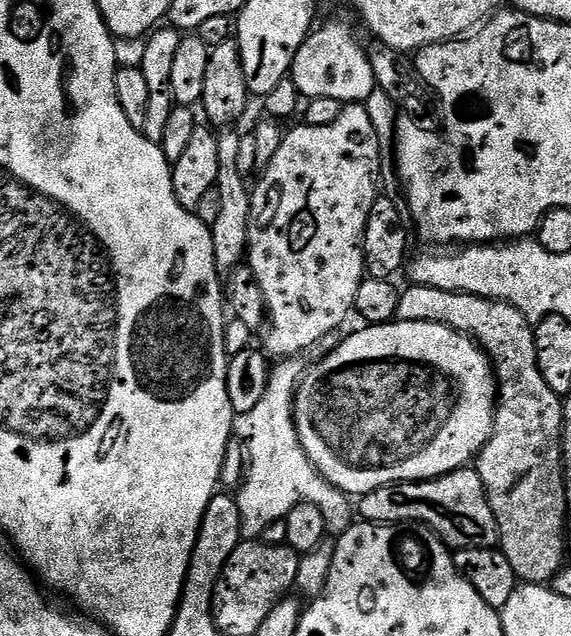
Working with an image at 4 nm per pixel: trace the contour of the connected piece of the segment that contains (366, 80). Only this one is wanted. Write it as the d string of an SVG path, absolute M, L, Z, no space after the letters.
M336 19L325 27L317 26L308 36L308 40L298 49L290 77L305 100L318 97L334 97L341 105L364 103L377 90L376 74L367 50L360 48L352 27Z

